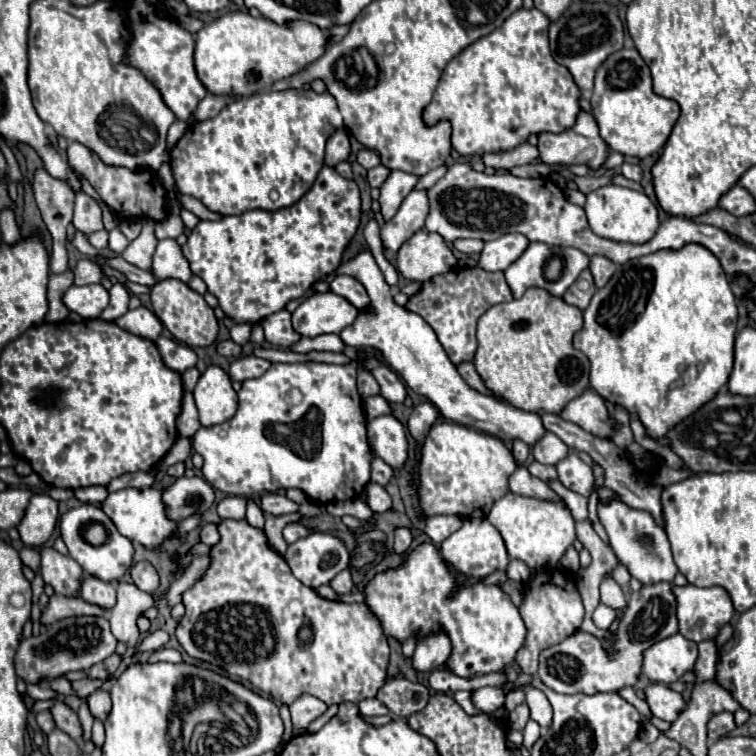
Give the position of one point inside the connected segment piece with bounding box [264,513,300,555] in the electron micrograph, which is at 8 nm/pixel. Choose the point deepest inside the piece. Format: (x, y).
(273, 529)

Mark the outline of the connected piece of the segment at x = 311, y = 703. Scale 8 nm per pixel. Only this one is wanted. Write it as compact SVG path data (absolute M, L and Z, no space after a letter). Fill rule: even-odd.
M302 695L290 705L294 727L308 727L324 711L326 711L326 703L312 695Z

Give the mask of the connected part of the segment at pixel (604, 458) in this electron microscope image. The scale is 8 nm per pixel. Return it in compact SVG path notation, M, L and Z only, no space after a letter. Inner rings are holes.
M540 413L540 419L542 419L542 425L544 429L556 433L570 449L574 451L586 451L596 463L600 463L606 471L606 479L604 479L604 487L608 489L614 489L622 501L634 509L640 509L640 511L646 511L654 517L656 525L658 527L664 527L664 515L662 515L662 501L660 501L660 493L662 493L662 487L660 485L654 485L654 483L648 483L646 479L642 477L636 477L634 475L634 469L632 465L628 463L624 451L620 447L616 447L610 439L600 439L592 433L586 433L584 429L580 429L578 425L570 423L570 421L564 421L560 415L552 415L552 413Z

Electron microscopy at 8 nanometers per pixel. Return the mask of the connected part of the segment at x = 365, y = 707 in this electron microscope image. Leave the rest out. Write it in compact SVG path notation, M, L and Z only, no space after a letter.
M372 697L372 699L366 699L366 701L360 701L358 703L358 707L360 707L360 713L362 715L366 715L366 717L376 717L376 715L388 715L390 711L386 709L386 705L382 705L376 697Z

